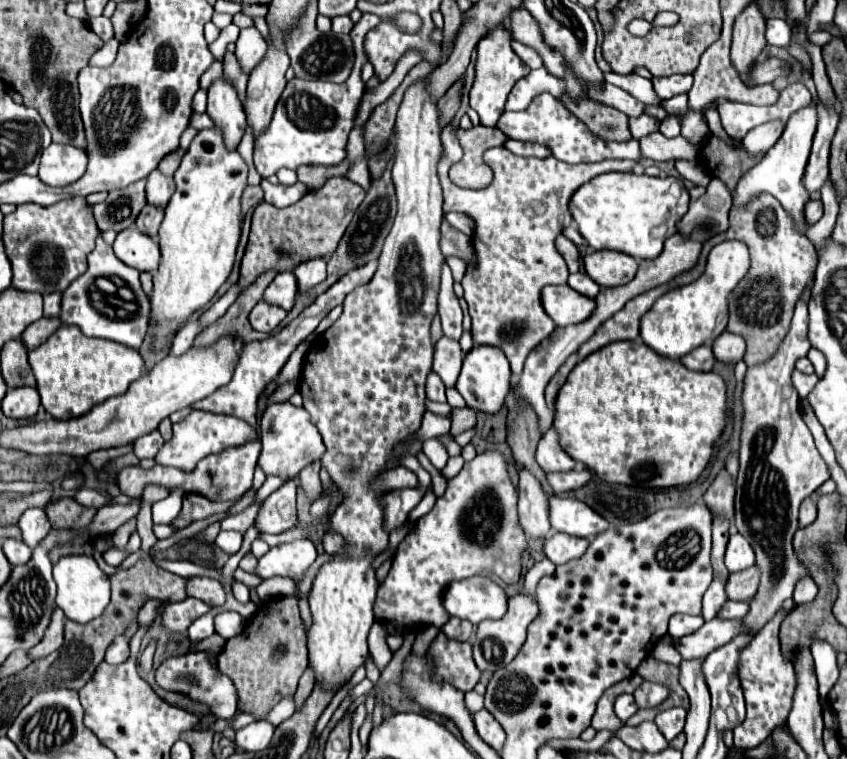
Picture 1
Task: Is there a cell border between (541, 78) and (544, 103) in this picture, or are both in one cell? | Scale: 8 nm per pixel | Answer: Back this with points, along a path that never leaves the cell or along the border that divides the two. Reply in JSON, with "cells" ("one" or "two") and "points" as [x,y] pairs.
{"cells":"two","points":[[506,111],[526,110],[529,107],[529,104],[539,94],[542,93],[551,93],[556,99],[559,99]]}

